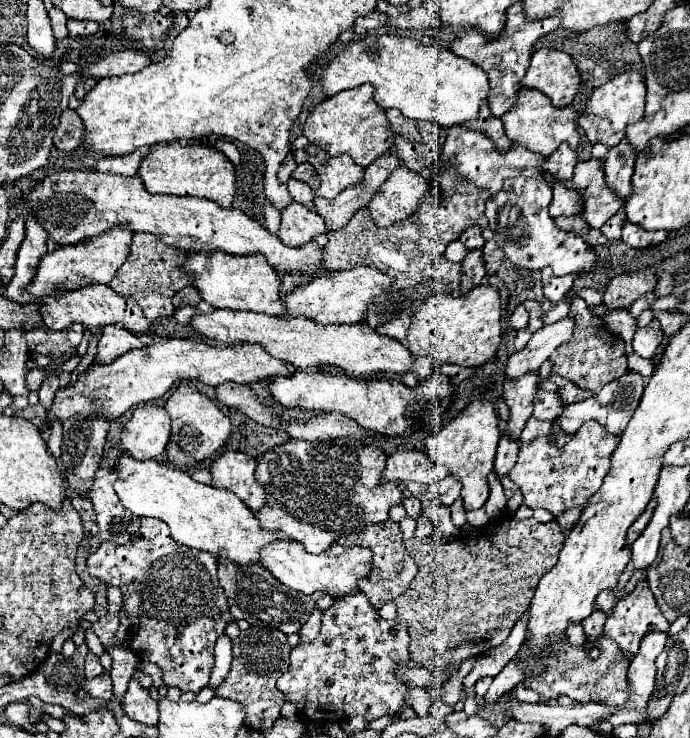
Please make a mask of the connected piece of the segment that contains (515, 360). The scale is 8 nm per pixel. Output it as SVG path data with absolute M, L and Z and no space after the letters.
M570 315L562 317L552 325L544 325L540 331L532 335L532 339L522 351L514 353L508 359L506 377L514 381L528 371L538 371L540 365L552 355L552 351L562 343L566 343L572 337L572 333L574 333L574 317Z

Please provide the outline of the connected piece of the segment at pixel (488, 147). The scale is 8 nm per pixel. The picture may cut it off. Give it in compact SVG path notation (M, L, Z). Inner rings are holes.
M464 127L448 129L448 139L442 149L442 157L446 161L452 161L456 165L458 173L464 175L470 183L474 183L478 187L486 187L490 193L498 193L508 177L518 177L524 169L538 167L546 161L546 157L542 157L540 153L532 153L518 143L512 143L508 153L498 153L498 149L496 149L494 141L490 141L490 137L486 137L484 133L478 133L478 131L464 129Z

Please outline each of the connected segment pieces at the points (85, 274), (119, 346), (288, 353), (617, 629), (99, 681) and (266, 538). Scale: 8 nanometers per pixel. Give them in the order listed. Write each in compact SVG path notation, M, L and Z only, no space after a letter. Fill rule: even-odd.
M118 225L118 229L108 229L106 233L78 241L74 245L62 245L54 253L48 253L42 257L38 265L38 273L34 281L30 283L28 291L36 295L38 299L46 295L54 295L60 291L70 291L70 289L80 289L88 283L110 283L110 279L116 275L120 265L128 259L130 255L130 245L132 245L134 231L126 229L126 225Z
M106 325L106 329L102 331L102 337L98 341L98 355L94 361L102 361L102 363L112 363L114 359L118 359L120 355L124 355L130 349L140 349L144 343L130 333L128 329L116 327L116 325Z
M216 309L210 315L196 315L192 319L192 327L200 331L204 337L224 345L236 345L236 343L264 345L266 353L294 365L298 371L310 365L328 363L328 365L338 365L350 377L368 379L374 373L400 375L412 367L412 359L414 359L404 343L390 337L382 337L368 325L316 325L306 317L284 319L284 317L270 317L262 313Z
M638 581L634 591L628 593L622 601L616 603L614 611L608 615L606 619L606 625L604 625L604 635L614 639L618 643L620 649L624 651L630 651L630 653L638 653L640 649L640 641L646 633L650 631L668 631L670 623L666 621L666 617L662 615L662 611L658 609L658 603L656 603L656 597L652 597L654 593L650 591L648 587L648 581Z
M102 673L94 679L86 679L82 681L80 689L84 689L88 695L92 697L100 697L100 699L112 699L112 685L110 685L110 675Z
M122 453L114 471L118 473L118 479L120 479L120 483L116 483L114 489L120 497L120 501L124 503L124 507L130 509L138 517L156 517L156 519L164 521L170 527L170 533L174 535L174 539L182 545L208 551L214 557L222 555L240 565L252 565L252 563L260 563L260 547L274 543L278 539L272 531L260 529L254 513L232 491L198 483L186 471L180 471L174 465L166 465L166 463L160 463L154 459L138 461L138 459L130 457L128 453Z

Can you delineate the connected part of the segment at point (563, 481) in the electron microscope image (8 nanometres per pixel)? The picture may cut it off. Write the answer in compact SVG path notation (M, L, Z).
M588 421L576 431L564 451L558 451L550 437L538 437L536 441L522 443L518 461L508 477L522 489L524 505L530 509L548 509L554 517L558 517L564 509L584 505L602 485L610 467L610 453L614 453L616 445L616 435L602 429L596 421Z

